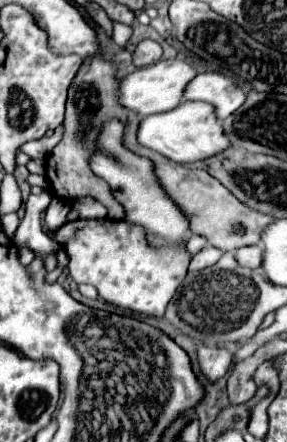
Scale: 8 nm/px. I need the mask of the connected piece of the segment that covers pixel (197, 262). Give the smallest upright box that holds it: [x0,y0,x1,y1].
[189,246,223,270]

